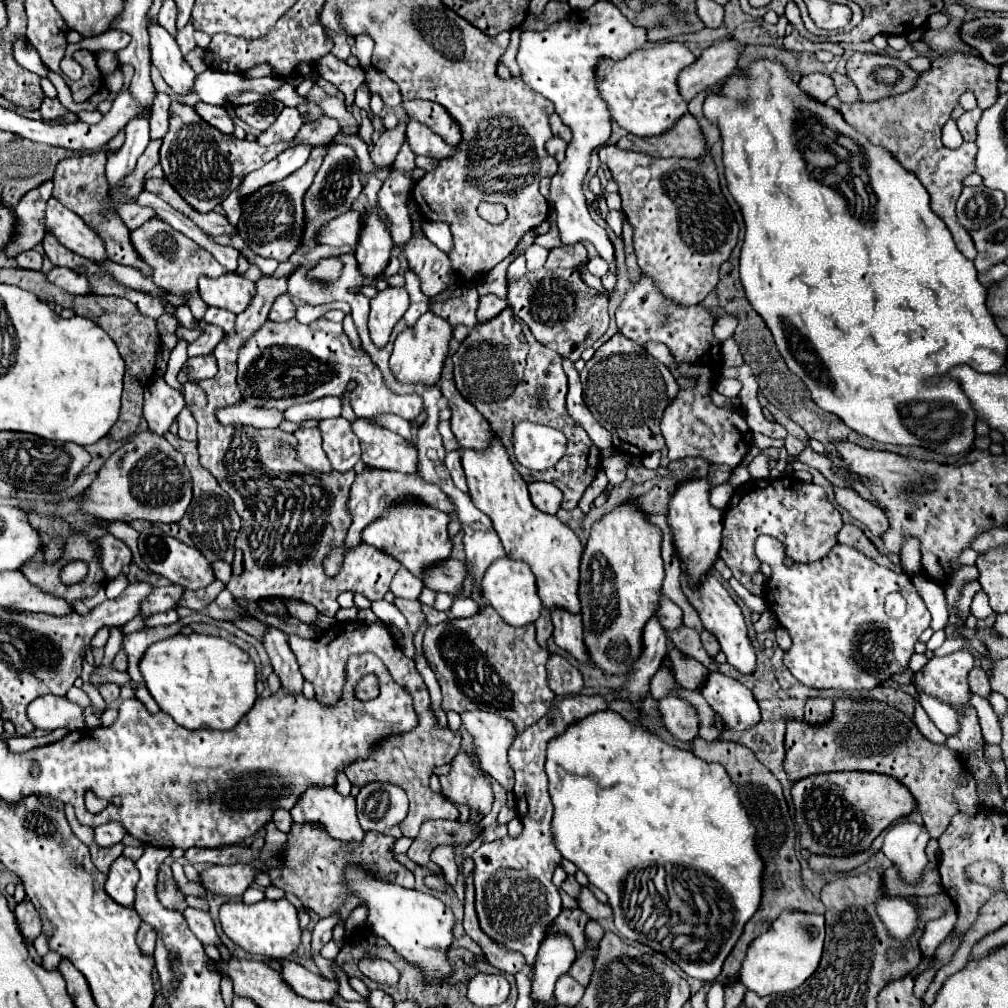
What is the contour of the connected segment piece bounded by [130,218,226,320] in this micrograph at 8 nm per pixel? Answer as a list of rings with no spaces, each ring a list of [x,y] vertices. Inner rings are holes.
[[[150,218],[140,228],[130,230],[130,236],[132,236],[132,246],[136,248],[136,252],[140,252],[140,258],[152,268],[152,280],[160,288],[168,290],[170,294],[184,296],[186,298],[186,306],[192,310],[192,314],[198,320],[202,320],[208,306],[204,304],[204,300],[200,300],[198,276],[202,276],[202,274],[212,276],[212,278],[222,276],[226,270],[218,264],[218,260],[208,250],[198,246],[194,240],[190,240],[188,236],[176,232],[162,218]]]

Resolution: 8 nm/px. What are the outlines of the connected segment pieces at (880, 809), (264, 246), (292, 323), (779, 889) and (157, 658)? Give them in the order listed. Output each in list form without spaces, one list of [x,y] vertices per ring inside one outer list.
[[[828,772],[802,778],[792,786],[794,818],[800,826],[800,846],[820,856],[854,856],[870,848],[872,840],[892,822],[910,816],[916,800],[908,788],[886,774]]]
[[[322,144],[320,148],[312,148],[312,154],[308,162],[298,168],[296,172],[288,174],[284,180],[276,184],[268,184],[268,188],[260,188],[260,192],[248,196],[242,204],[242,216],[238,222],[238,232],[242,238],[246,238],[248,248],[258,256],[270,256],[276,260],[288,260],[292,250],[298,248],[302,228],[304,228],[304,208],[302,208],[302,196],[312,184],[322,160],[324,152],[328,150],[328,144]]]
[[[324,316],[310,324],[300,324],[296,318],[286,322],[266,320],[264,328],[250,336],[244,342],[244,348],[240,348],[238,386],[244,402],[258,408],[286,410],[294,404],[312,402],[324,396],[342,396],[350,380],[356,380],[357,384],[350,398],[357,417],[394,412],[404,420],[412,420],[422,412],[420,396],[398,396],[390,392],[370,356],[364,350],[354,350],[342,330],[342,324]]]
[[[696,738],[692,742],[692,752],[696,752],[696,756],[704,758],[706,762],[718,762],[726,768],[726,772],[730,774],[730,778],[734,780],[740,800],[756,828],[756,850],[760,852],[760,858],[764,860],[764,876],[762,876],[762,900],[760,900],[760,908],[756,910],[756,914],[752,916],[752,920],[748,920],[748,924],[744,926],[744,932],[740,936],[740,940],[736,942],[734,950],[730,952],[730,956],[726,958],[722,972],[718,974],[718,980],[722,984],[730,984],[736,982],[738,970],[740,970],[740,962],[746,954],[748,944],[760,936],[762,932],[768,930],[768,926],[774,922],[774,918],[782,912],[782,910],[802,910],[802,912],[816,912],[816,914],[824,914],[824,904],[810,894],[810,890],[802,884],[800,878],[800,862],[796,856],[796,848],[794,848],[794,840],[796,840],[796,830],[794,830],[794,822],[792,822],[792,814],[790,808],[784,800],[782,794],[782,786],[778,782],[778,778],[756,760],[754,752],[750,748],[744,748],[744,744],[736,744],[736,742],[726,742],[726,740],[714,740],[714,742],[706,742],[702,738]]]
[[[176,634],[148,646],[140,674],[160,710],[184,728],[234,728],[256,700],[256,668],[236,644],[210,634]]]

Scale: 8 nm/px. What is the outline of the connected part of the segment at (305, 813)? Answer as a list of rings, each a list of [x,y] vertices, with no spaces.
[[[308,788],[290,810],[294,822],[318,822],[336,840],[362,840],[364,830],[356,820],[356,798],[342,796],[336,788]]]

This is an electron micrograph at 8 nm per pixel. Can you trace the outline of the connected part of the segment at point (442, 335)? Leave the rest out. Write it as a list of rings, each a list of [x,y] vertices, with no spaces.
[[[426,312],[418,318],[418,322],[412,328],[406,328],[398,334],[394,342],[394,352],[390,356],[390,370],[402,384],[424,384],[424,386],[436,386],[440,382],[442,364],[448,356],[452,340],[452,326],[436,316],[434,312]]]

